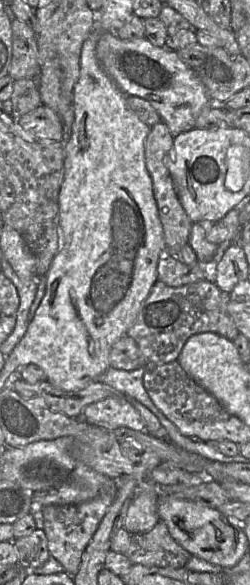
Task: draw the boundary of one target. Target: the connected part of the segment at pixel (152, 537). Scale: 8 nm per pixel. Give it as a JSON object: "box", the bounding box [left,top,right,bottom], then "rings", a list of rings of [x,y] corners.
{"box":[125,521,192,569],"rings":[[[161,521],[148,532],[132,535],[125,555],[133,565],[175,569],[185,567],[192,556],[174,540]]]}

